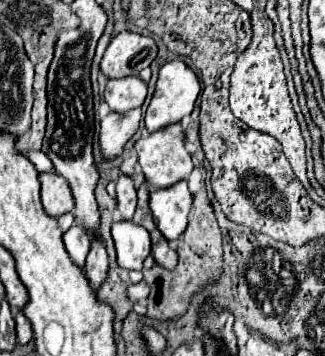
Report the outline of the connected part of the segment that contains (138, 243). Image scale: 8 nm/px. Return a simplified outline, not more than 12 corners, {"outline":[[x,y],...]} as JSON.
{"outline":[[131,221],[111,225],[117,265],[141,271],[149,233]]}

